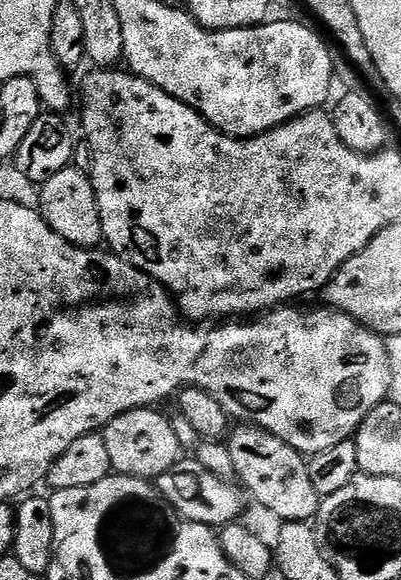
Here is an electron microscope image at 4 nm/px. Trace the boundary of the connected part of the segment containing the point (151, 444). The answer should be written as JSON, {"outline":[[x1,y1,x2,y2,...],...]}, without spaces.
{"outline":[[137,407,128,413,120,413,101,432,104,446,108,449,110,466,119,475,157,481,168,469,183,458,184,449,172,429,169,418,153,407]]}

